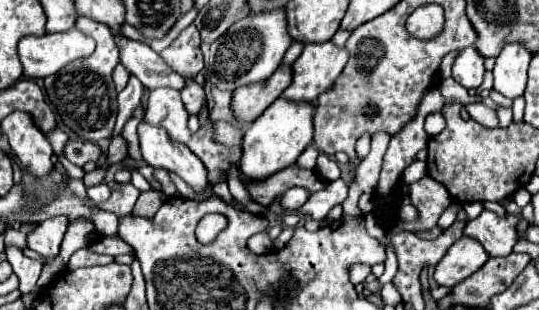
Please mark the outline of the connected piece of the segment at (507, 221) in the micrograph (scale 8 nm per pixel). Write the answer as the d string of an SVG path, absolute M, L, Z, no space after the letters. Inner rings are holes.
M482 211L476 219L468 221L464 227L464 235L476 239L490 257L506 257L512 253L516 237L516 223L520 215L498 217L492 211Z

